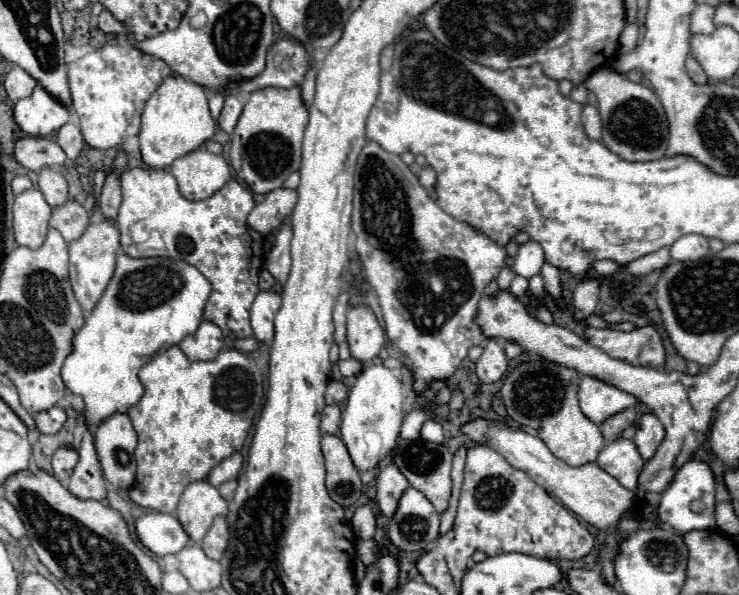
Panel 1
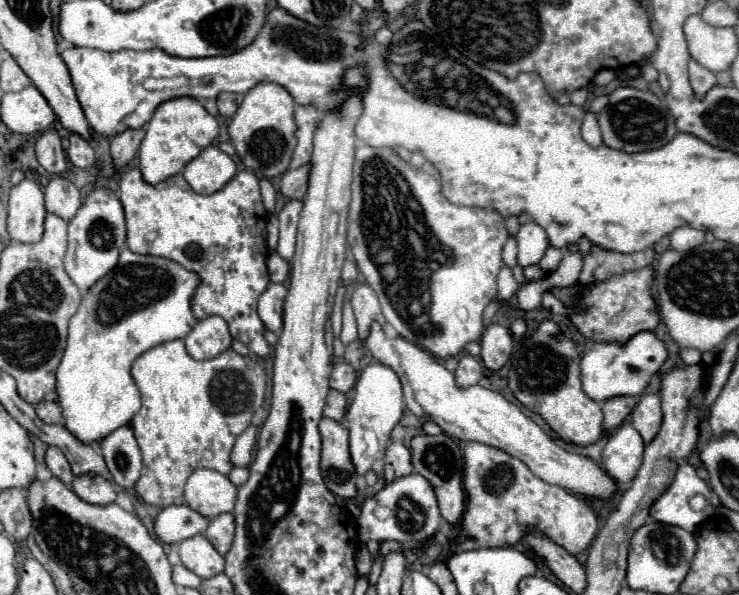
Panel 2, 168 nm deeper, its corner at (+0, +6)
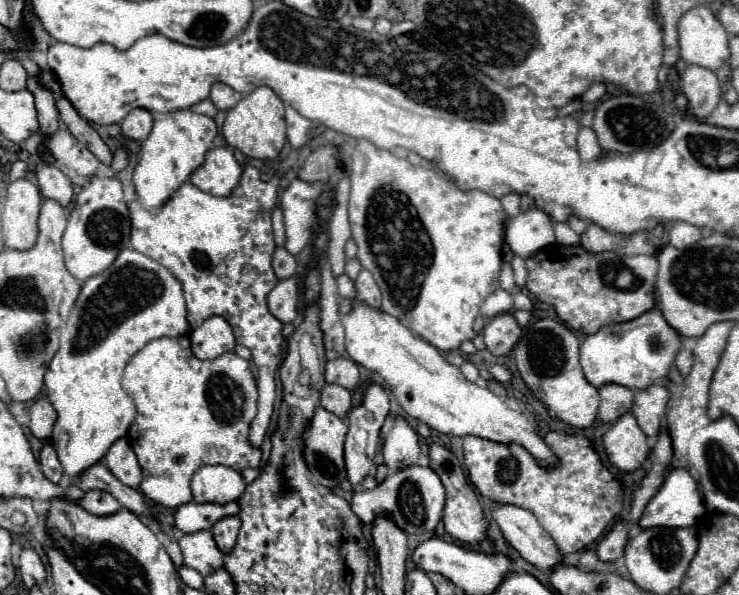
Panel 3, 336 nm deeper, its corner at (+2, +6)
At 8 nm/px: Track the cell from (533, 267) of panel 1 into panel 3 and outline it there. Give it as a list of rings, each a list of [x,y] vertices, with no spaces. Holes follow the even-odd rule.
[[[530,207],[526,213],[520,213],[508,221],[506,243],[518,257],[534,257],[540,249],[556,243],[554,223],[546,213]]]

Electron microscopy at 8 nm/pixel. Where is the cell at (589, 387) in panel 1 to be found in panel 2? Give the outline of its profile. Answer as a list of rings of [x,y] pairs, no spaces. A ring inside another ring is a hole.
[[[640,331],[626,343],[588,341],[582,349],[582,387],[594,401],[604,401],[620,395],[642,395],[650,379],[658,375],[668,359],[666,343],[654,331]]]

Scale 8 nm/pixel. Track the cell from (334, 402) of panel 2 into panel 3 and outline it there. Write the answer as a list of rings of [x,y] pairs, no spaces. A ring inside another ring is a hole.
[[[326,385],[320,397],[320,405],[338,417],[344,417],[350,409],[350,391],[340,385]]]

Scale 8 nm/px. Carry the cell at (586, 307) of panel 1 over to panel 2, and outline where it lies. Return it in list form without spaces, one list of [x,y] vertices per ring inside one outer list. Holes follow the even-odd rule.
[[[592,245],[590,253],[584,257],[584,267],[580,273],[580,283],[590,285],[594,281],[604,281],[614,273],[626,273],[634,269],[642,269],[654,261],[654,247],[648,247],[638,253],[616,253],[612,249],[604,249]]]

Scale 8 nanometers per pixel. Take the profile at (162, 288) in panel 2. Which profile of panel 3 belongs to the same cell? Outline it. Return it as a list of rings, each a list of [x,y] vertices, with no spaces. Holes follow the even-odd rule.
[[[122,249],[122,253],[116,257],[110,269],[106,269],[106,273],[90,277],[86,285],[82,285],[82,291],[70,313],[70,321],[60,333],[60,349],[50,361],[44,375],[48,399],[58,413],[52,431],[52,445],[66,475],[76,479],[86,467],[100,461],[116,439],[128,433],[128,427],[136,417],[136,405],[120,383],[126,363],[148,341],[160,337],[180,337],[186,333],[190,333],[190,323],[186,319],[182,283],[164,265],[134,249]]]

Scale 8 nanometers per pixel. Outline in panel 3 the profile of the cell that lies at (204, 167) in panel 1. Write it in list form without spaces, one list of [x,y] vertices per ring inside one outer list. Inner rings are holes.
[[[214,147],[206,153],[206,159],[204,163],[190,175],[190,183],[196,185],[198,189],[202,189],[204,193],[210,193],[210,195],[230,195],[232,189],[238,185],[240,181],[240,175],[242,175],[242,167],[240,163],[234,159],[232,155],[232,149],[230,147]]]

